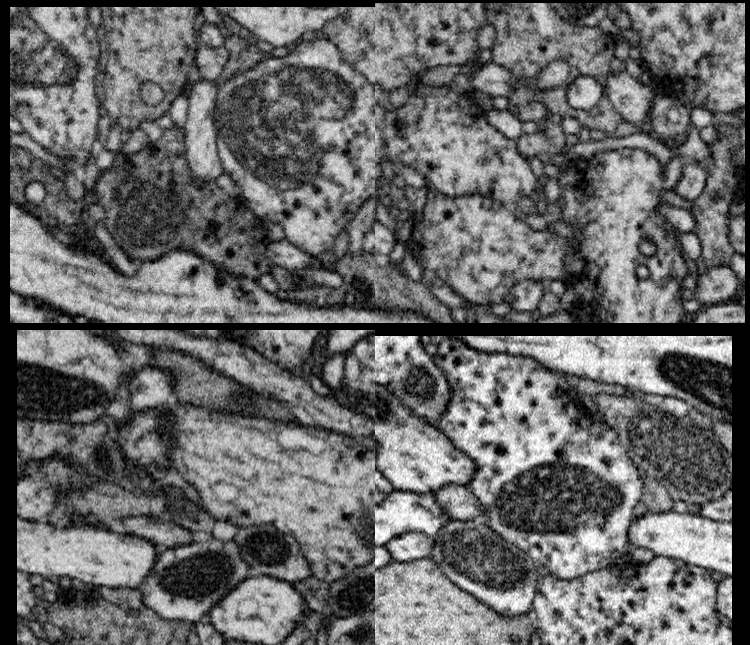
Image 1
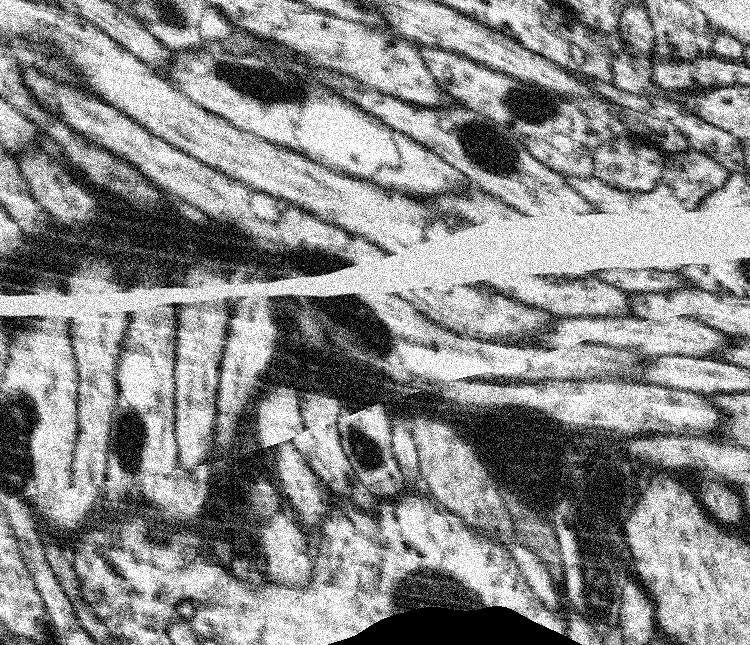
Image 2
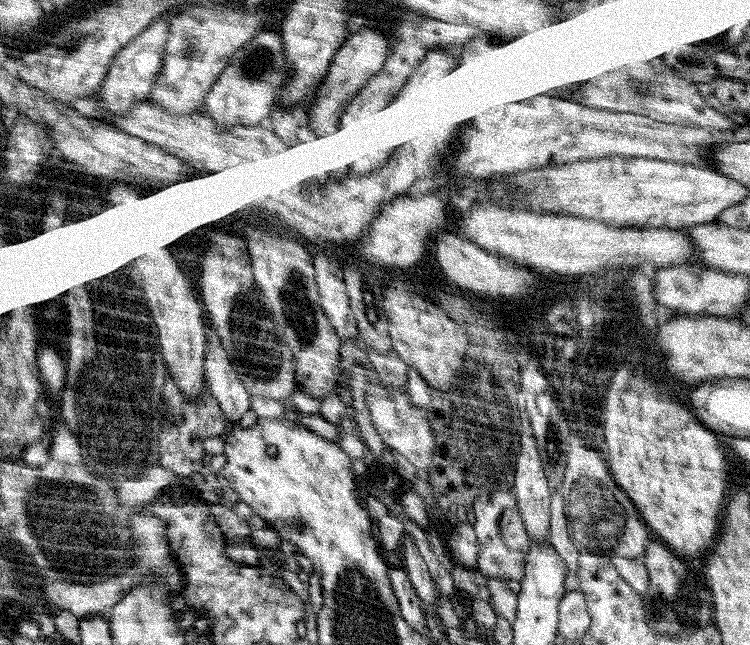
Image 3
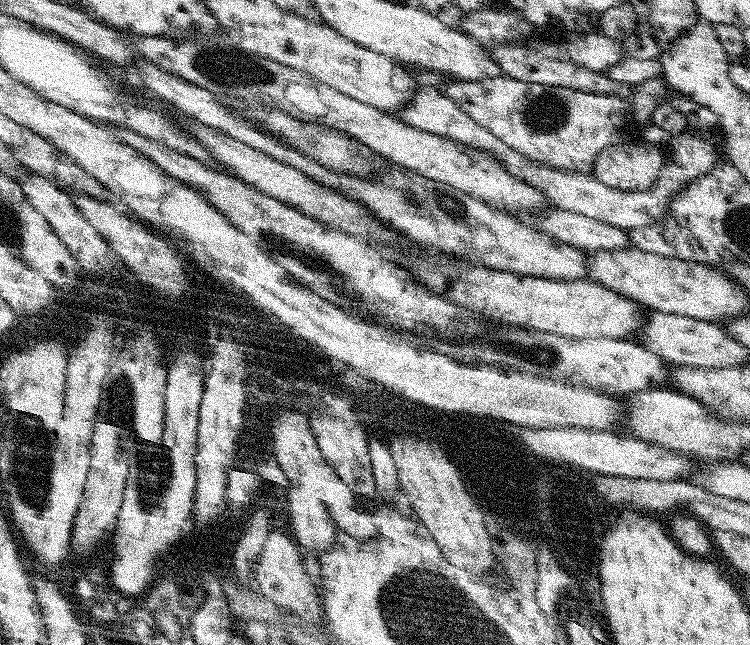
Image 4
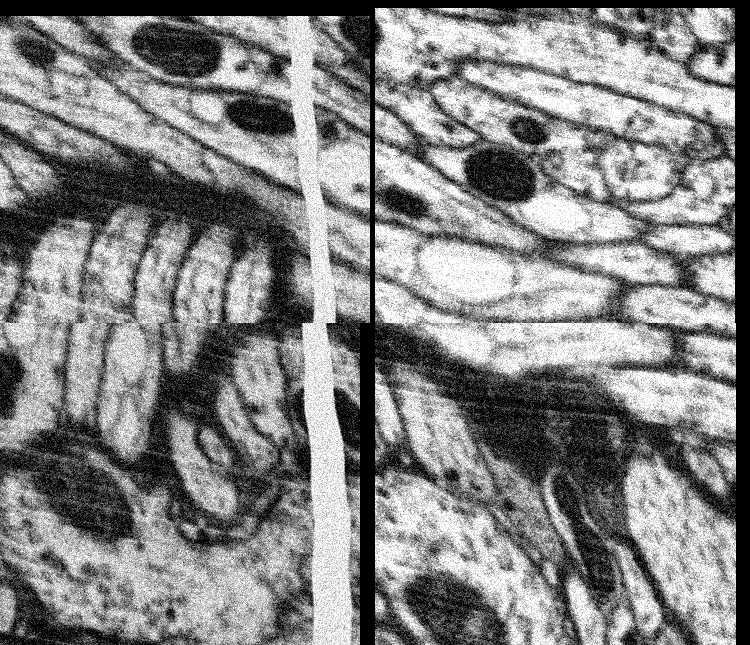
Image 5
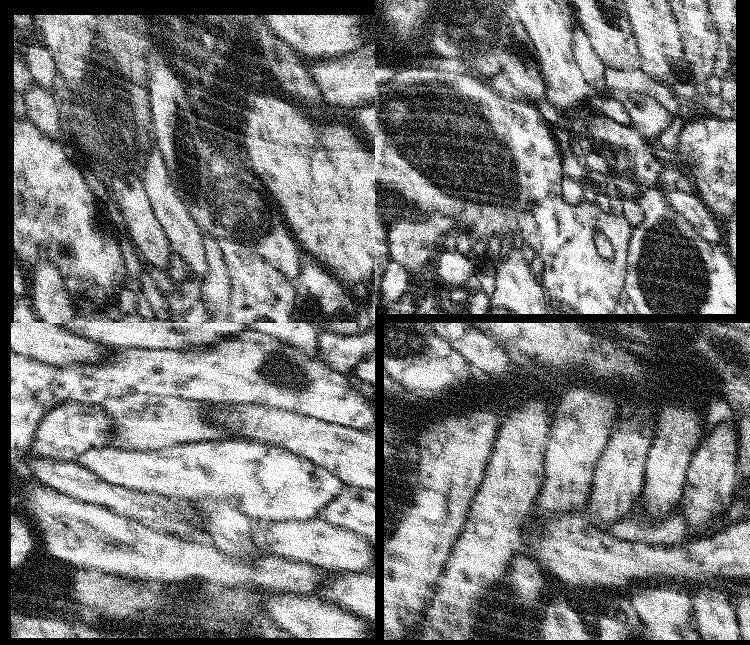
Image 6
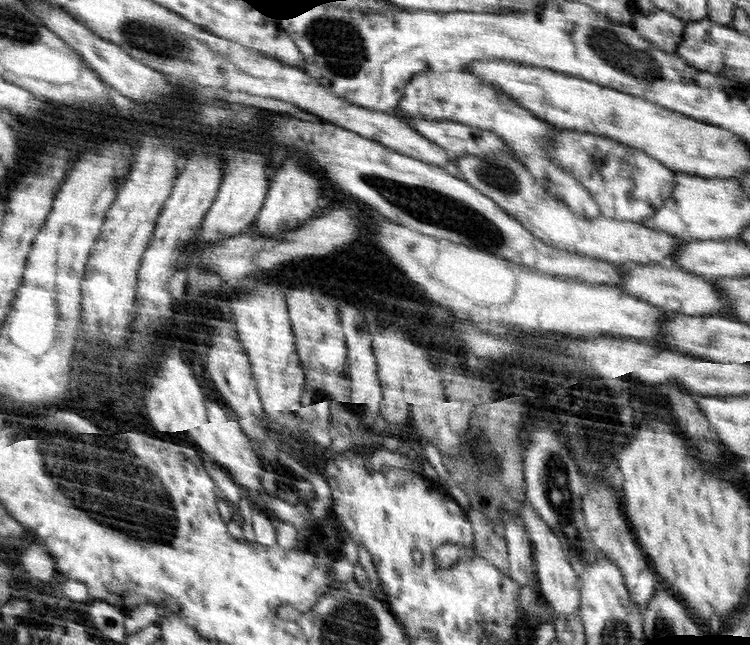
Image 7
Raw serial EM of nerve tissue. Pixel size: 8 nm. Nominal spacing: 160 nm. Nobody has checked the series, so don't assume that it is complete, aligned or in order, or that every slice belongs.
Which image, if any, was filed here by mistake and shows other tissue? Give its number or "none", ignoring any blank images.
1

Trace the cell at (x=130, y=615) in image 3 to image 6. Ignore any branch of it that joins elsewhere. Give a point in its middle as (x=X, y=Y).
(x=513, y=284)

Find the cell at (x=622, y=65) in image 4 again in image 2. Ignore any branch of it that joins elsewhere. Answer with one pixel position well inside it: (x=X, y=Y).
(x=708, y=74)

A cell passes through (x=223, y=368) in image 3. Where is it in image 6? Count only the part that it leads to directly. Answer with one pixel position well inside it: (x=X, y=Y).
(x=587, y=60)

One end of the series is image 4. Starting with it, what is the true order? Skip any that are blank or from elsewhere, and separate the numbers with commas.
4, 2, 5, 7, 6, 3

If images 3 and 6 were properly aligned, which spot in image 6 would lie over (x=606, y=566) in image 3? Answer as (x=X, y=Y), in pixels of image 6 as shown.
(x=255, y=257)

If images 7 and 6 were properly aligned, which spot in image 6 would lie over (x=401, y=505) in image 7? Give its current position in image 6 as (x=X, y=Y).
(x=30, y=186)

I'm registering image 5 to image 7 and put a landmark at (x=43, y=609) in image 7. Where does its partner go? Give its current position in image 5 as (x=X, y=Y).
(x=17, y=625)

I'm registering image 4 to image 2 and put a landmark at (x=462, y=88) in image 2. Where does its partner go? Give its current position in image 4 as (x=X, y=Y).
(x=460, y=109)

